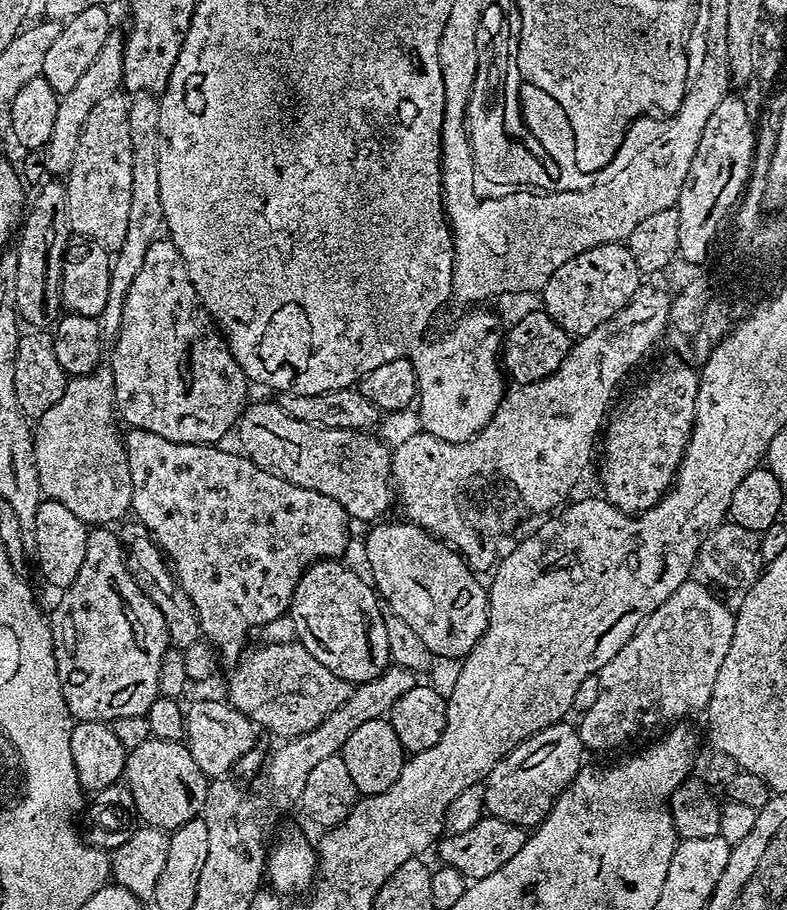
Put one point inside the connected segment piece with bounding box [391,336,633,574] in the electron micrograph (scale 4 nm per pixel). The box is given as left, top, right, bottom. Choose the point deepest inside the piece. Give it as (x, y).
(539, 441)

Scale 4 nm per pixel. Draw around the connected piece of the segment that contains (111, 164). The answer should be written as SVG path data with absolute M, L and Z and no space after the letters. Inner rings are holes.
M117 90L106 94L90 110L86 126L82 126L82 138L78 138L78 150L74 162L66 173L68 202L66 217L72 223L72 232L81 236L91 236L99 240L109 250L118 250L122 238L126 238L126 228L130 226L130 196L134 186L134 150L130 138L130 100L123 91Z

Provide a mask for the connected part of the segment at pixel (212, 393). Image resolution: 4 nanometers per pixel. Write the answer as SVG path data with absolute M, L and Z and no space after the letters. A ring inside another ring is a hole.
M161 238L150 242L150 250L146 250L146 259L142 262L142 268L134 277L134 282L130 282L130 290L126 294L126 302L122 306L122 322L120 323L120 332L114 337L112 348L112 361L110 367L112 377L114 378L114 390L116 391L116 407L121 413L124 412L130 416L133 423L142 425L146 428L159 430L164 436L172 439L180 439L184 443L215 443L220 442L228 431L237 427L240 415L244 413L246 405L249 403L248 387L250 381L245 376L242 366L234 358L231 348L228 347L228 341L225 340L223 331L218 327L215 320L208 313L203 302L200 301L200 295L196 289L196 281L190 278L190 270L182 258L176 243L171 238Z

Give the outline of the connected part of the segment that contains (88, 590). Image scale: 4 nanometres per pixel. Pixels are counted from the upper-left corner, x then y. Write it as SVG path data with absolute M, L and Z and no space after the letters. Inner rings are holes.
M96 526L89 531L86 542L86 562L82 562L82 570L78 570L78 578L74 578L72 585L59 593L60 601L56 604L56 620L54 616L52 624L52 641L56 644L56 673L60 675L60 689L64 700L68 703L69 710L77 721L103 720L111 722L118 716L142 716L148 713L152 708L152 703L160 695L158 676L162 666L162 654L166 654L166 650L170 647L168 623L164 621L164 616L158 610L156 603L140 591L133 569L126 563L125 545L122 540L120 544L119 538L111 532L112 530L108 526Z

